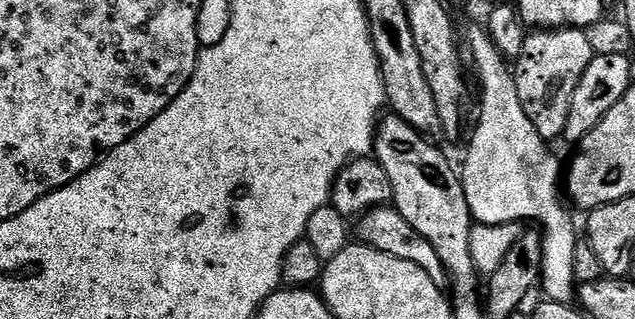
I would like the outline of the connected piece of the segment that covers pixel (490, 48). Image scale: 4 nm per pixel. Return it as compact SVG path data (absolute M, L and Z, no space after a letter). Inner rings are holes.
M481 25L474 26L464 38L470 41L468 58L474 61L478 82L482 85L482 111L466 150L466 163L460 166L464 196L468 200L471 219L483 217L482 210L502 210L503 222L529 223L531 218L540 227L542 236L542 276L540 290L552 302L573 303L576 283L572 260L576 260L576 244L580 230L574 227L574 218L558 199L560 170L558 158L549 150L547 139L532 128L532 120L520 104L511 63L491 40ZM558 186L558 190L557 190Z

